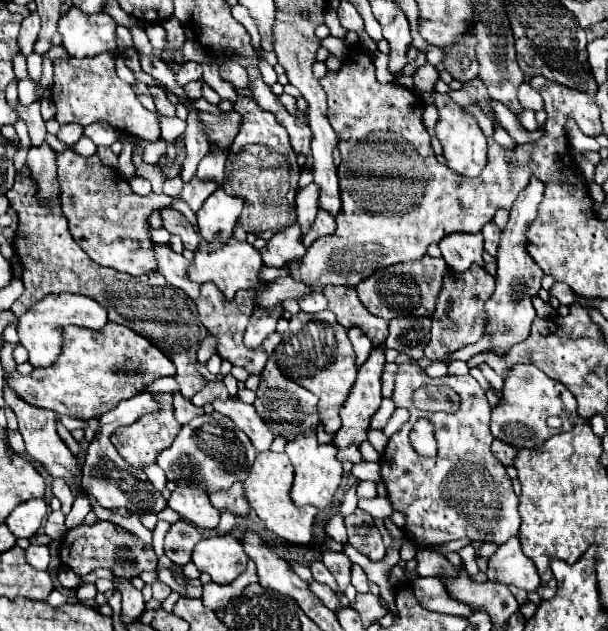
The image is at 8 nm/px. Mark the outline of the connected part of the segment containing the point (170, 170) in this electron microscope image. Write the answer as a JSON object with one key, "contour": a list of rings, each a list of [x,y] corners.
{"contour":[[[166,154],[162,155],[157,165],[162,169],[162,173],[166,179],[179,176],[182,169],[175,160],[172,163],[168,163]]]}

